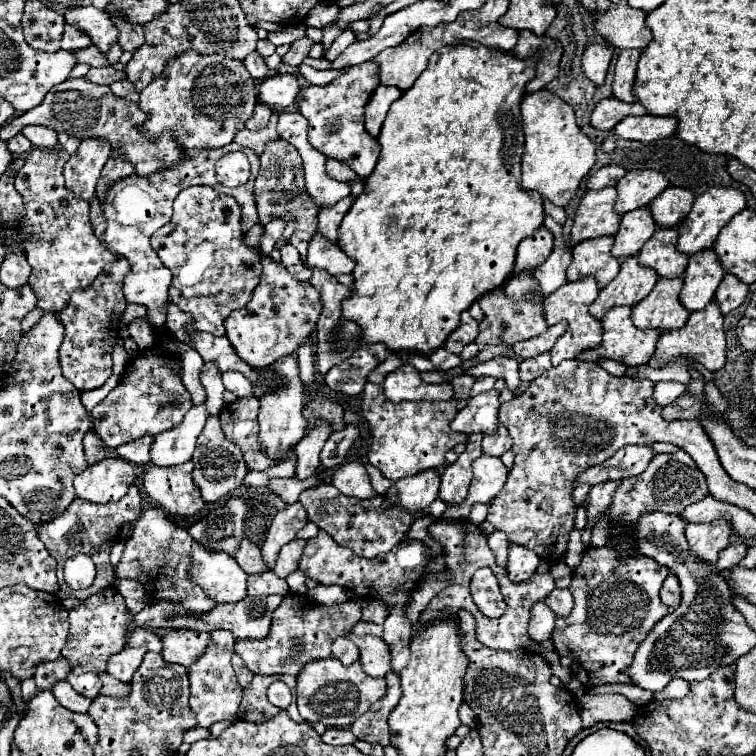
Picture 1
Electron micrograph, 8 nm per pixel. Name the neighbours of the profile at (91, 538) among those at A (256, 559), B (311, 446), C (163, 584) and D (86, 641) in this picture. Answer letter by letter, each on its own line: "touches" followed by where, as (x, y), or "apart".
A: apart
B: apart
C: touches (137, 519)
D: touches (97, 592)

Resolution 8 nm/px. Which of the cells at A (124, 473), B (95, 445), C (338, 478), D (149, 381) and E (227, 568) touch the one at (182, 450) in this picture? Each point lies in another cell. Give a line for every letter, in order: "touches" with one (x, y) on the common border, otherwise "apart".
A: apart
B: apart
C: apart
D: touches (176, 424)
E: apart

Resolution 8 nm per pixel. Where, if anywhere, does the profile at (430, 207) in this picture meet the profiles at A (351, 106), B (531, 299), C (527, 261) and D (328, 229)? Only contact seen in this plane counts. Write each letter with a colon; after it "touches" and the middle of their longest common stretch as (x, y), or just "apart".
A: touches (377, 157)
B: touches (489, 290)
C: touches (517, 247)
D: touches (341, 221)

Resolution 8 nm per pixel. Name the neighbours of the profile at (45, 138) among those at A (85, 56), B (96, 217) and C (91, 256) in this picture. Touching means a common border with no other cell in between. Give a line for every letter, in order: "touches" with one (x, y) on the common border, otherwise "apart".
A: apart
B: apart
C: touches (46, 148)

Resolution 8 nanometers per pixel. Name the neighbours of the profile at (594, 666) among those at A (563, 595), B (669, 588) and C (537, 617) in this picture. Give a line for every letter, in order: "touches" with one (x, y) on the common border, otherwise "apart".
A: touches (571, 607)
B: touches (659, 593)
C: touches (553, 627)

